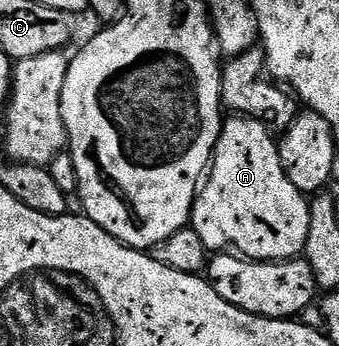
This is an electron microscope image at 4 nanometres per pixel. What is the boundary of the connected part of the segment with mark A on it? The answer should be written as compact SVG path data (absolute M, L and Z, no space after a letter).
M233 115L222 124L221 138L213 148L213 159L207 176L193 202L191 227L210 251L232 251L250 261L291 261L300 258L307 243L307 227L311 227L309 201L287 179L281 162L278 142L273 141L264 120Z

